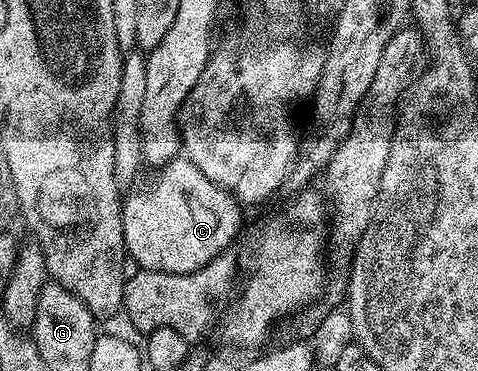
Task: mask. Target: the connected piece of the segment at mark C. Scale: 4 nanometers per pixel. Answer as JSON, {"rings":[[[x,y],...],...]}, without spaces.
{"rings":[[[183,154],[171,160],[169,164],[163,165],[157,172],[160,173],[153,178],[149,188],[137,187],[123,197],[124,246],[127,255],[131,259],[133,256],[140,263],[137,265],[141,269],[150,272],[190,274],[233,247],[232,239],[240,232],[242,205],[224,188],[210,182],[210,178],[206,178],[206,174],[202,174],[198,166],[194,166],[194,162],[190,162]]]}

